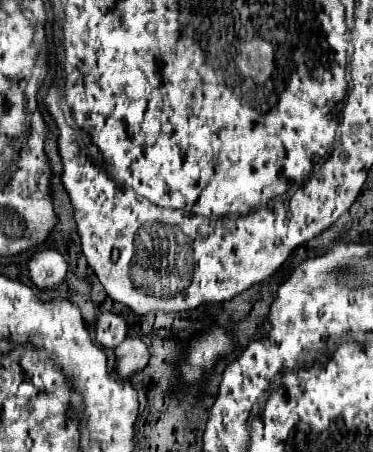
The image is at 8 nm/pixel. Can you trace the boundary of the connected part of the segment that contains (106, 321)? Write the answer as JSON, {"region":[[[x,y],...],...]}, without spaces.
{"region":[[[110,311],[100,313],[98,321],[96,321],[96,339],[104,345],[104,347],[116,347],[120,345],[128,335],[128,323],[120,317],[114,315]]]}

